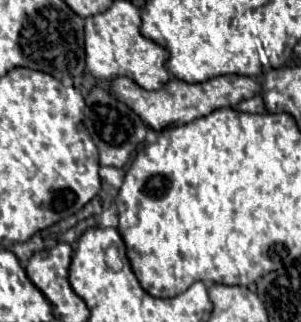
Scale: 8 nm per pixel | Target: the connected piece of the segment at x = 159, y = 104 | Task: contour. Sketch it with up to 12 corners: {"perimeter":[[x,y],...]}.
{"perimeter":[[225,74],[161,90],[113,80],[121,102],[159,132],[261,92],[259,80]]}

